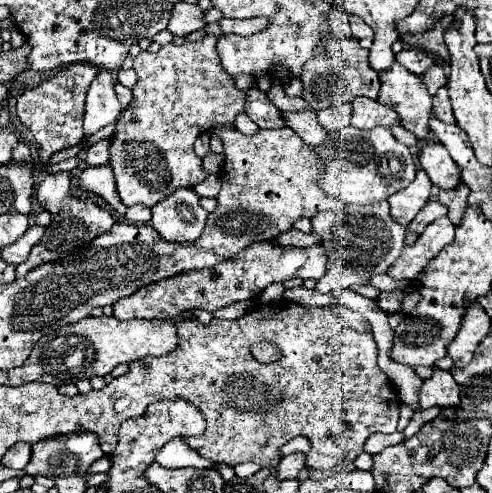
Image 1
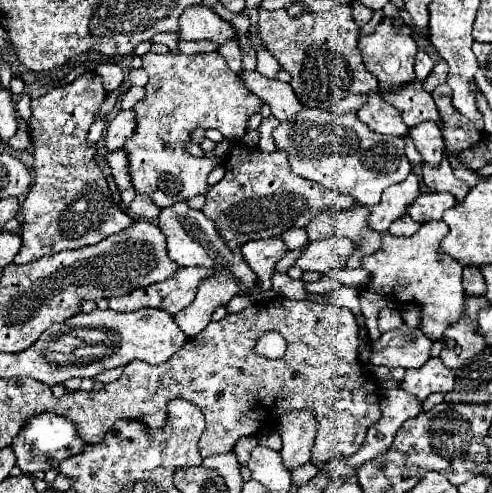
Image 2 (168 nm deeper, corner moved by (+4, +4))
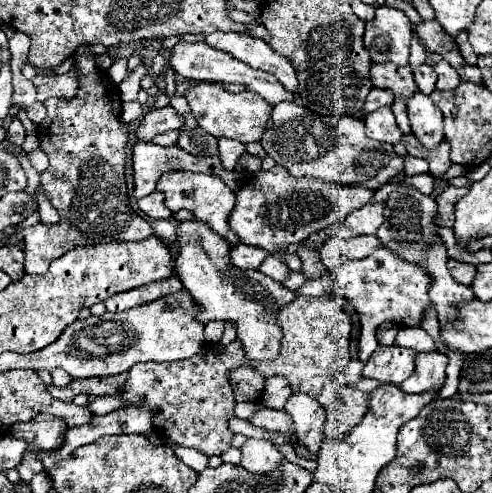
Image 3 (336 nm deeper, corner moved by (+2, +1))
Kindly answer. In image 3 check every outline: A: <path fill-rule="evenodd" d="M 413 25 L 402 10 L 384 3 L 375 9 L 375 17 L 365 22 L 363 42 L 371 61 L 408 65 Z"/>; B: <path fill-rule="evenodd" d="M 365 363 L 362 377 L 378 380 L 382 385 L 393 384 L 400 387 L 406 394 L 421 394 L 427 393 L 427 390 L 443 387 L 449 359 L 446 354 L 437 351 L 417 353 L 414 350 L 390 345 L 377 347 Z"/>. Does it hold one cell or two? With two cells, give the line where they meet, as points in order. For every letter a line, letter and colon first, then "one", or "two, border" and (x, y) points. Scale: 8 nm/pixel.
A: one
B: two, border (417, 353), (413, 362), (413, 371), (398, 386)

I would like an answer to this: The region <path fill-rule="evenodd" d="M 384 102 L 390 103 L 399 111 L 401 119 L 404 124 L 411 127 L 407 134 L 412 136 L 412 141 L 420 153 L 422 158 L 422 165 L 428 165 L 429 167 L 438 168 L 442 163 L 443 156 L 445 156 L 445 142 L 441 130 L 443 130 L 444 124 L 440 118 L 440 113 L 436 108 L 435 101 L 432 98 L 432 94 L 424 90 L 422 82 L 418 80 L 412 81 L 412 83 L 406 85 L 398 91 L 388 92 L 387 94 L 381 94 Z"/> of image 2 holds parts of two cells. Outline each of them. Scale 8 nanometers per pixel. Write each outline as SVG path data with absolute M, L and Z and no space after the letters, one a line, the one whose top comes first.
M414 80L398 91L381 94L381 97L383 97L384 102L390 103L399 111L401 119L408 127L432 122L443 130L444 124L432 94L424 90L421 81Z
M426 122L416 127L411 127L407 134L412 136L412 141L420 153L422 165L438 168L445 156L445 142L441 129L436 123Z

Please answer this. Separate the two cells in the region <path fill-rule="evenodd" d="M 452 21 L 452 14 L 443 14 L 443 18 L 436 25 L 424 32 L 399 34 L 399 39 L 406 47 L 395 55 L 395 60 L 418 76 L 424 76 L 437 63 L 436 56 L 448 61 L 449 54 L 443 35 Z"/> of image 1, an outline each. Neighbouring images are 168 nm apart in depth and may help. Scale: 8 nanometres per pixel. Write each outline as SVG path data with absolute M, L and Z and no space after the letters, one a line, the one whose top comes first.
M443 14L443 18L428 30L416 34L399 34L399 39L406 44L406 47L423 49L423 51L431 52L435 57L439 56L442 60L448 61L449 54L443 35L444 31L450 27L452 21L452 14Z
M404 47L404 50L395 55L395 60L398 60L400 65L418 76L424 76L426 71L437 63L431 52L416 47Z

